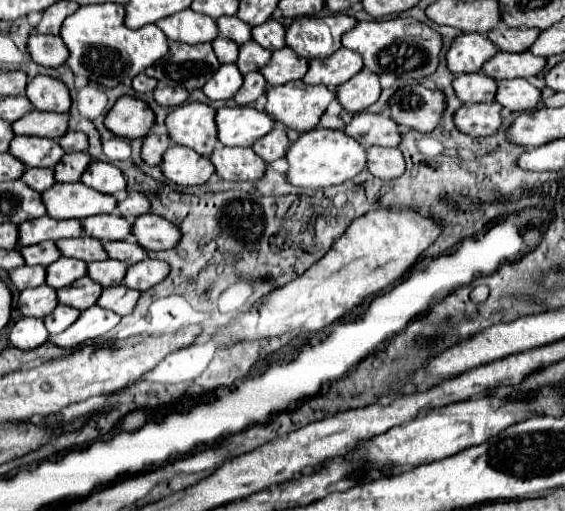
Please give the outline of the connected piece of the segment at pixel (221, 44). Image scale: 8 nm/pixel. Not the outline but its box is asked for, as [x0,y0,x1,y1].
[213,38,239,64]

